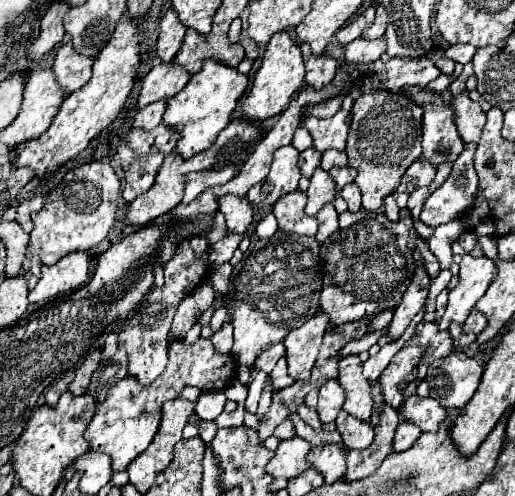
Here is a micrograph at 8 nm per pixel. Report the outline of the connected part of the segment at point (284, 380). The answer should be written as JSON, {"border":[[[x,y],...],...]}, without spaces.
{"border":[[[279,358],[279,362],[275,364],[273,372],[269,374],[269,378],[271,378],[271,384],[273,384],[275,390],[287,388],[287,386],[291,386],[291,384],[295,382],[295,380],[287,374],[287,362],[285,362],[285,358]]]}

